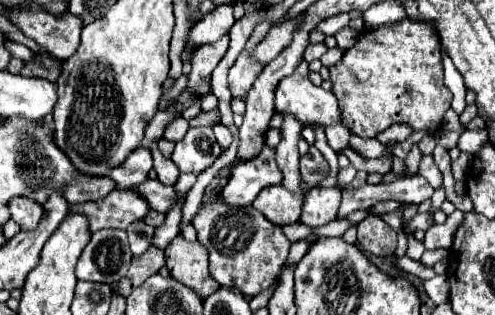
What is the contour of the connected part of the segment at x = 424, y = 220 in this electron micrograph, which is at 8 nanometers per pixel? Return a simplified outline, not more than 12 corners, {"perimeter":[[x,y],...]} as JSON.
{"perimeter":[[429,212],[417,214],[405,233],[427,231],[435,223]]}

